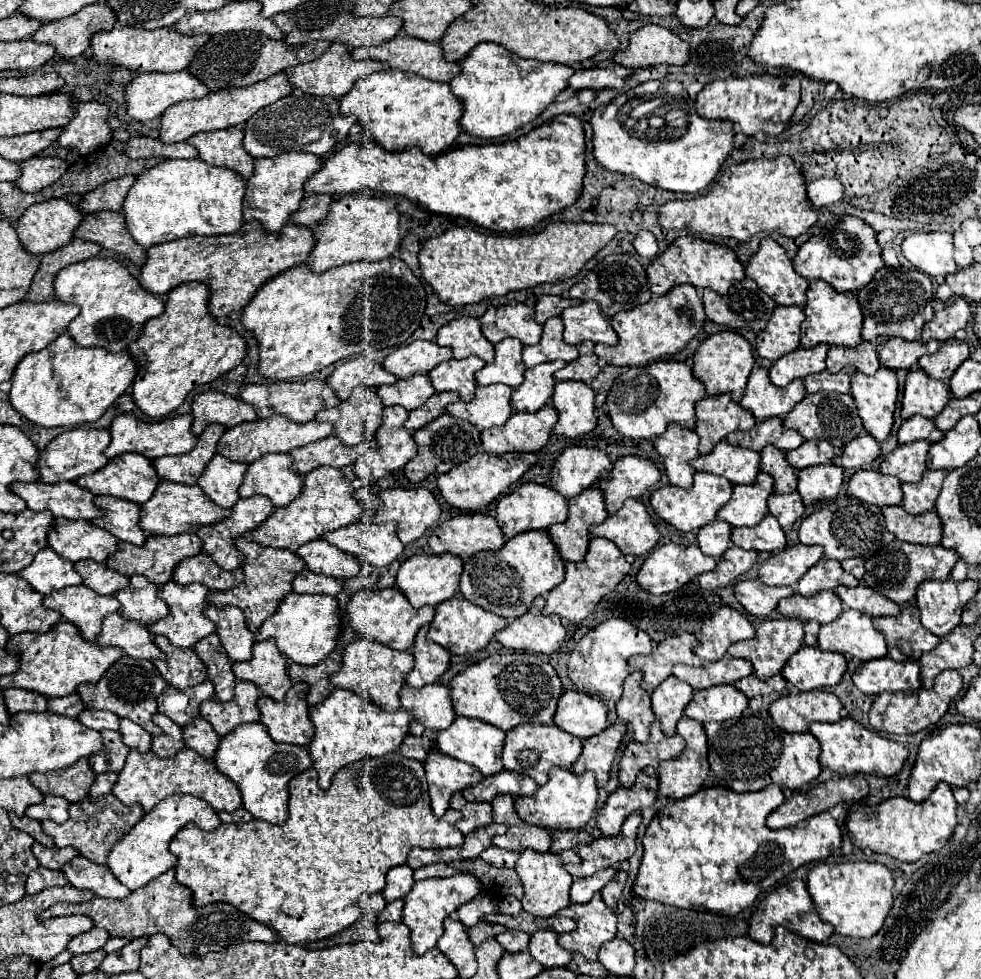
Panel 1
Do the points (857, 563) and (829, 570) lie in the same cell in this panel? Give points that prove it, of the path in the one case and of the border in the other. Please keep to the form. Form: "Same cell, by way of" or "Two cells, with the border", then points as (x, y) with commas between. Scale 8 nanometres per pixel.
Two cells, with the border (839, 561), (840, 566), (846, 572), (848, 572), (848, 574), (855, 576), (860, 582)

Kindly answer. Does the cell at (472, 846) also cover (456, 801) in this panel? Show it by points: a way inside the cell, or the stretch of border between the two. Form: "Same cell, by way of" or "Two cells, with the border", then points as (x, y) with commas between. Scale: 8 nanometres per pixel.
Two cells, with the border (465, 835), (469, 834), (470, 832), (473, 832), (474, 830), (477, 830), (478, 828), (485, 827)

